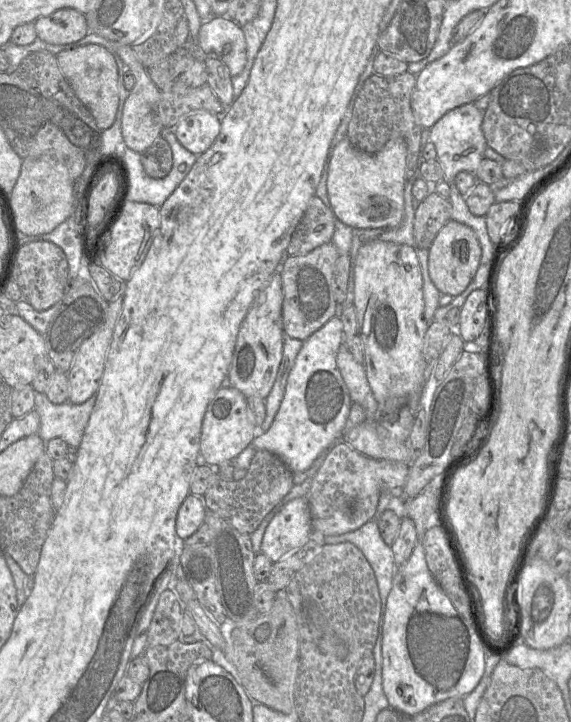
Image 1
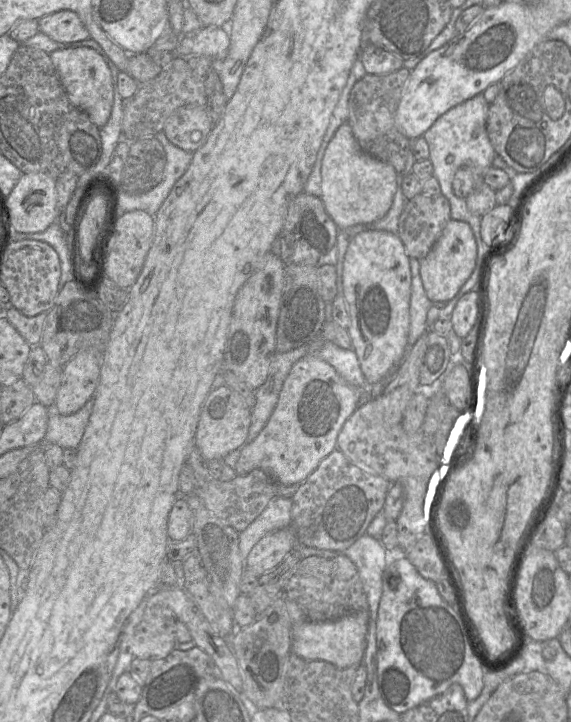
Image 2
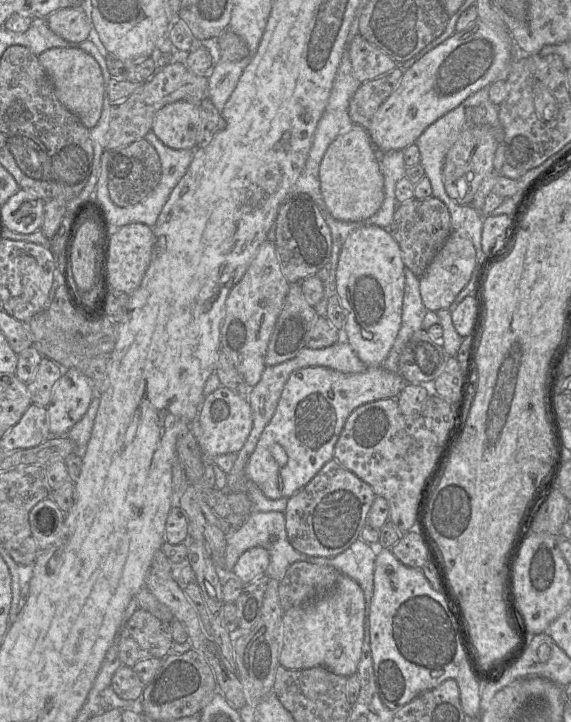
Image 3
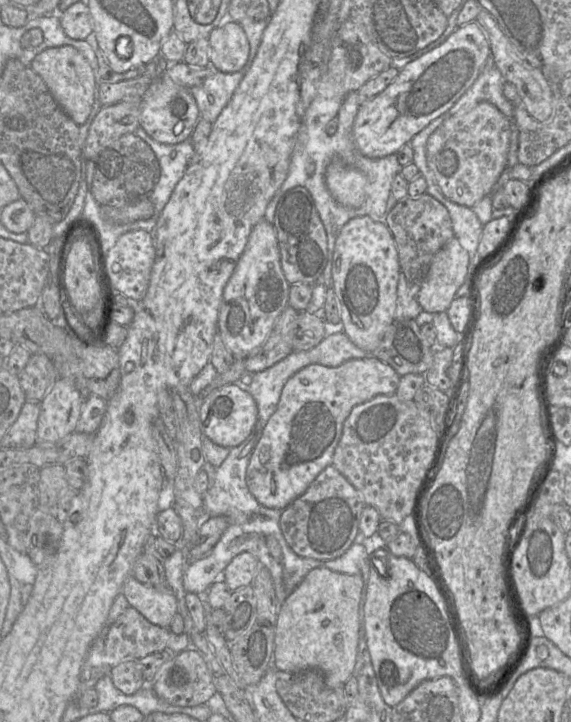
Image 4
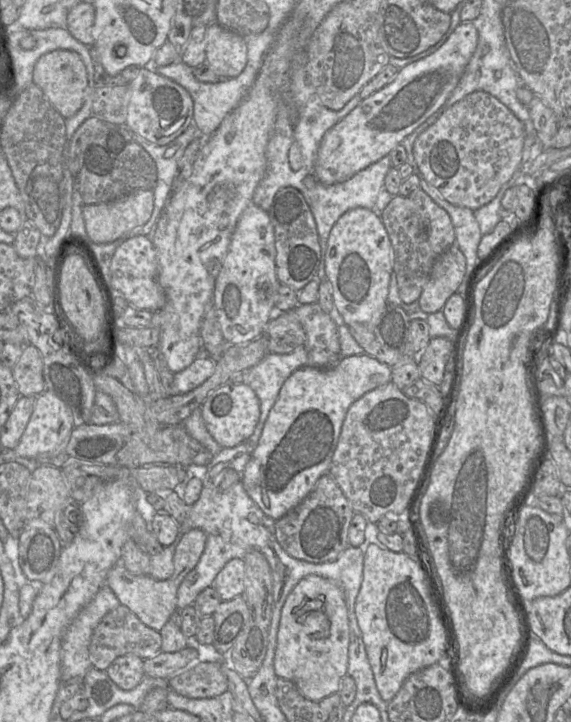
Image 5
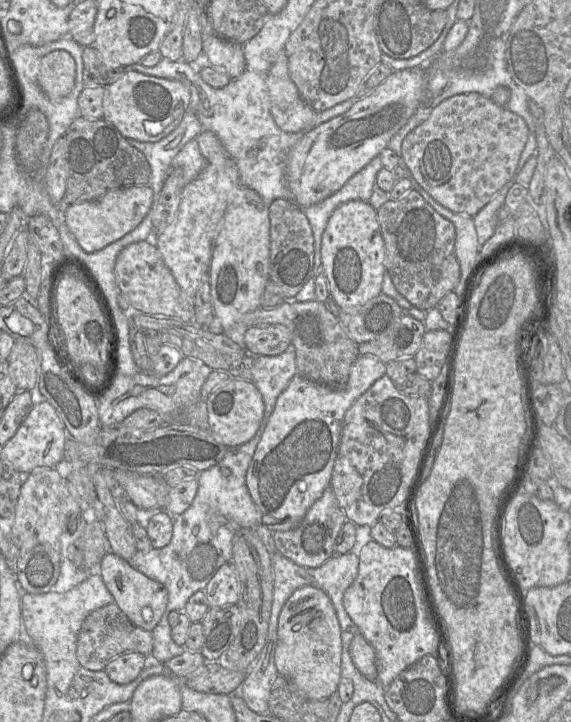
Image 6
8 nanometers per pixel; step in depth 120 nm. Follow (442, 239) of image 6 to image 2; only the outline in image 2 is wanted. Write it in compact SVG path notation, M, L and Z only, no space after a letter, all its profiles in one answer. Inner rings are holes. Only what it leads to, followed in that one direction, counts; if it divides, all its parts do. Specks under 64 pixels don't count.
M418 194L406 200L397 235L410 258L423 260L450 221L450 203L442 194Z

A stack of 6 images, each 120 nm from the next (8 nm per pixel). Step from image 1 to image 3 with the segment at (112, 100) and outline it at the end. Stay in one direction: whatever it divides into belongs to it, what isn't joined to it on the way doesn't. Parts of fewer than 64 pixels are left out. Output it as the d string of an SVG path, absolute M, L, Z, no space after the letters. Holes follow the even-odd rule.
M55 47L45 50L38 55L38 59L50 76L60 103L76 115L86 128L93 128L100 119L105 92L102 71L95 58L80 48Z

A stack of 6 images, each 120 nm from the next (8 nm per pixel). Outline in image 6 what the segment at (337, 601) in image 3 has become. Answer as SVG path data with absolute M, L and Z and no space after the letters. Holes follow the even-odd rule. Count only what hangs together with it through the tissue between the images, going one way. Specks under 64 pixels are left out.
M313 586L298 588L284 604L278 622L275 665L302 697L328 699L341 679L342 641L339 621L328 595Z

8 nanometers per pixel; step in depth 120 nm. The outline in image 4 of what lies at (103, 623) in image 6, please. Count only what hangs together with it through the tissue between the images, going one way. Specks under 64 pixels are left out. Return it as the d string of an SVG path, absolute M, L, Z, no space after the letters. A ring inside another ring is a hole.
M131 606L111 625L106 625L105 663L115 667L121 662L138 661L167 650L170 630L149 622Z

